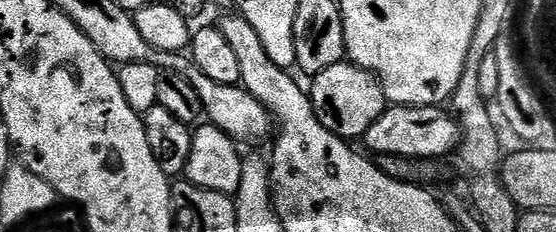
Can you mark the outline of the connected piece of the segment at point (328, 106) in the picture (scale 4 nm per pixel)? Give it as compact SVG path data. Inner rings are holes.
M345 60L326 68L320 74L315 75L311 82L310 97L312 99L312 107L316 109L316 119L330 132L334 132L338 137L345 140L353 140L352 138L356 138L356 140L363 139L366 131L382 117L390 105L390 99L384 89L383 82L375 74L357 66L351 60Z

